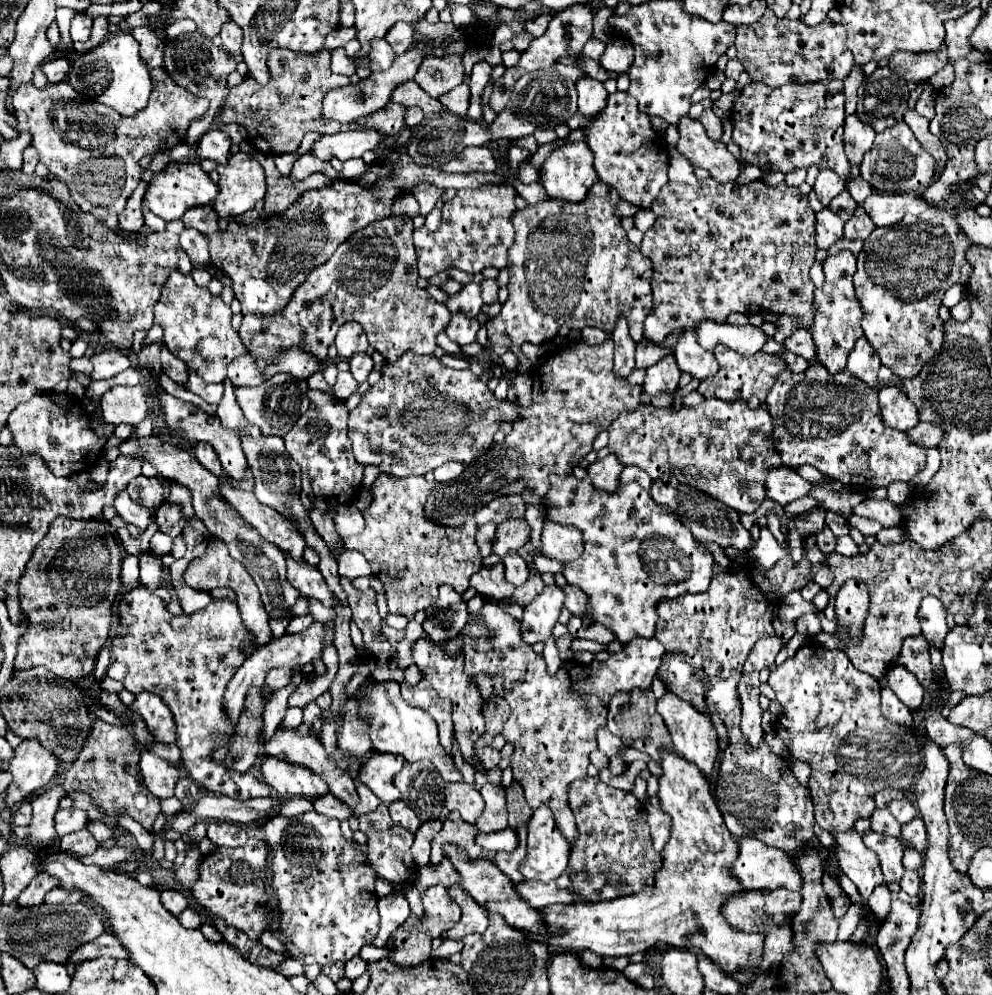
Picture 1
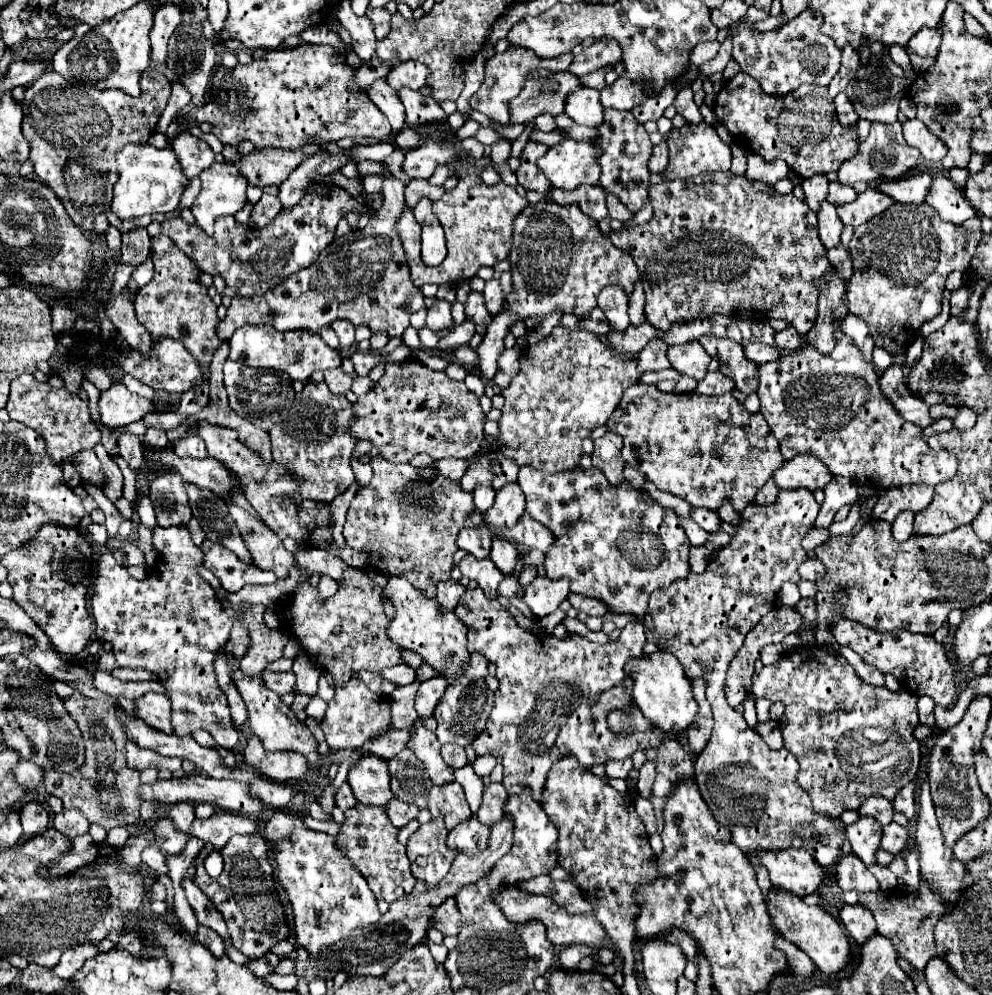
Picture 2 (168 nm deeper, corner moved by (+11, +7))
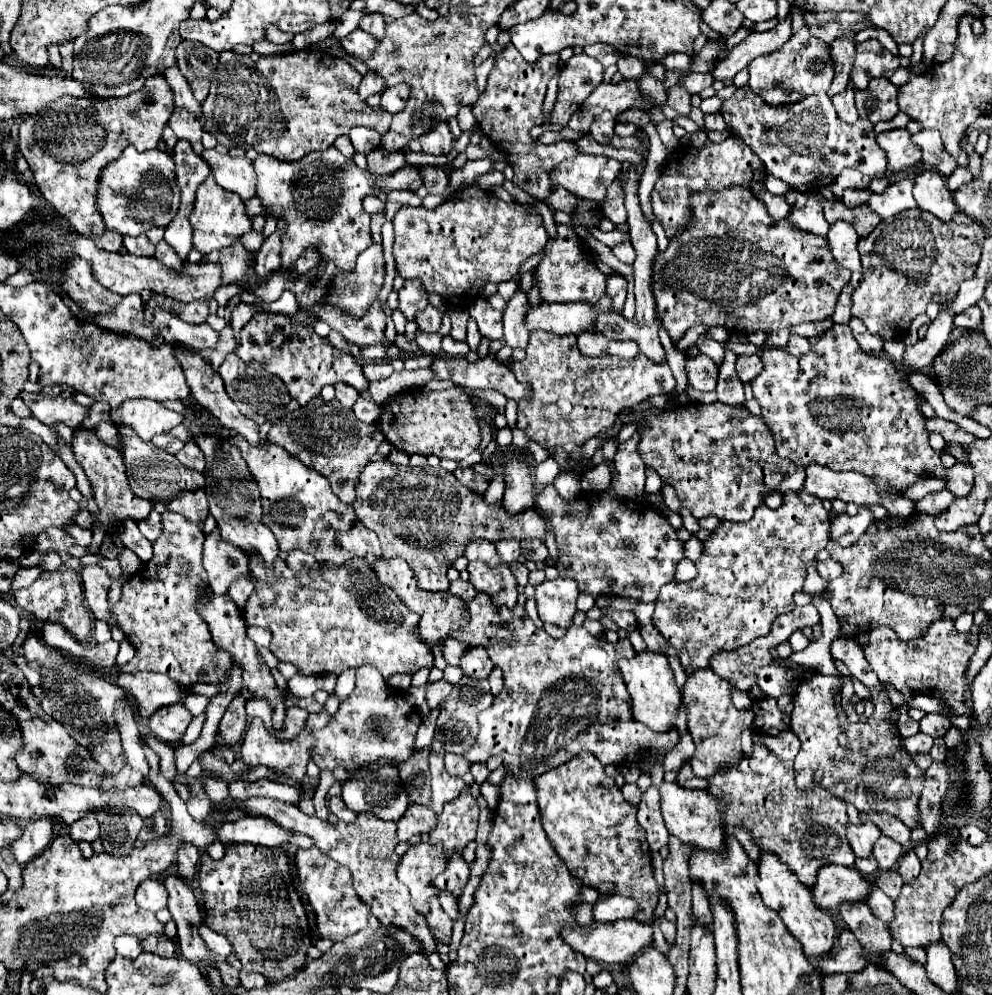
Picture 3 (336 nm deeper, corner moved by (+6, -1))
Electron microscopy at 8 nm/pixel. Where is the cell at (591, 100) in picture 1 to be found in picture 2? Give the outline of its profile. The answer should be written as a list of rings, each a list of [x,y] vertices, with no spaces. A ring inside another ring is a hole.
[[[578,87],[568,93],[566,115],[578,125],[596,127],[602,121],[602,109],[600,91],[594,87]]]

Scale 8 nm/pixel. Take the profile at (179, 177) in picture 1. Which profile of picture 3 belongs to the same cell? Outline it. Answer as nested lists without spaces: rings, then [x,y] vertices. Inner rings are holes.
[[[133,145],[101,171],[97,189],[97,209],[105,219],[105,227],[117,229],[123,235],[137,237],[151,227],[165,227],[173,221],[179,207],[179,187],[173,175],[173,157],[159,149],[139,153]]]

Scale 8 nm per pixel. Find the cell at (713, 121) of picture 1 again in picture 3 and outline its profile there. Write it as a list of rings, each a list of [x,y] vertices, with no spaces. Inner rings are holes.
[[[681,85],[669,87],[667,89],[667,105],[673,107],[675,111],[679,111],[681,115],[689,115],[691,111],[691,95],[687,89],[683,89]]]

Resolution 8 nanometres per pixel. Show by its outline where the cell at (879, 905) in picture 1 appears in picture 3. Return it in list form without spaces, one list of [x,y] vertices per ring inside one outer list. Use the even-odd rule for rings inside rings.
[[[843,929],[833,951],[829,955],[817,957],[817,967],[821,973],[855,973],[865,967],[861,945],[849,929]]]

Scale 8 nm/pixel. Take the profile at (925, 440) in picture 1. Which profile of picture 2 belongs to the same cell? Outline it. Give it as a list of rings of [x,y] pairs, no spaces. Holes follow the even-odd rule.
[[[968,407],[958,409],[958,413],[954,415],[954,429],[958,431],[968,431],[974,427],[974,423],[976,423],[976,413]]]

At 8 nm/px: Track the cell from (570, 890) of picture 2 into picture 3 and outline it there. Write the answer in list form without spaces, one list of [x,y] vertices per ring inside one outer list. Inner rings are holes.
[[[611,895],[607,901],[599,901],[593,911],[595,921],[601,923],[613,923],[617,919],[633,919],[635,915],[637,915],[637,903],[621,895]]]

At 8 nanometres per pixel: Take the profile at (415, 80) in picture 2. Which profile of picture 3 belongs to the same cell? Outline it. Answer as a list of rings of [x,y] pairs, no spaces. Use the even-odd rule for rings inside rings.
[[[405,83],[389,87],[381,95],[381,109],[391,113],[391,115],[395,115],[395,113],[399,113],[405,107],[407,99],[409,99],[409,87]]]

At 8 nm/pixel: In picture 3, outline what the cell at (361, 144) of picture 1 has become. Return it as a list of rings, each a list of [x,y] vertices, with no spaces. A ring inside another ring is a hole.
[[[205,149],[201,157],[209,163],[213,179],[231,193],[237,193],[241,199],[251,199],[255,195],[257,175],[253,171],[253,161],[243,157],[221,155],[215,149]]]

